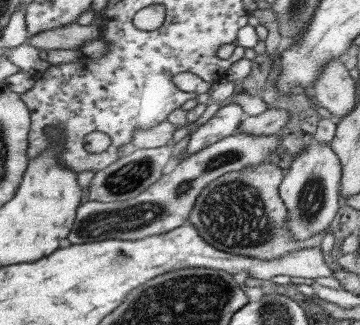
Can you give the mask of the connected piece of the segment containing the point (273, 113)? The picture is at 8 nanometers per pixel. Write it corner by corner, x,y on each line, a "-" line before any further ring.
267,108
258,115
249,115
245,120
240,121
236,132
242,134
252,134
252,136
268,136
275,134
278,129
281,129
286,121
288,121
288,110
280,110
280,108

